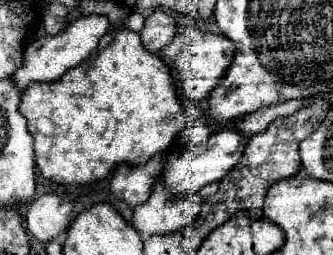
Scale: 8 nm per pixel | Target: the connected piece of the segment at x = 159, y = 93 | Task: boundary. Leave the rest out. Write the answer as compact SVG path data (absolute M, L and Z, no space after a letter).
M114 29L114 33L110 31L100 39L92 57L68 69L58 81L30 85L18 109L28 119L28 131L34 137L34 161L42 177L78 185L106 179L116 163L146 165L156 153L170 149L180 139L187 122L177 93L170 67L140 45L140 35L128 29Z

